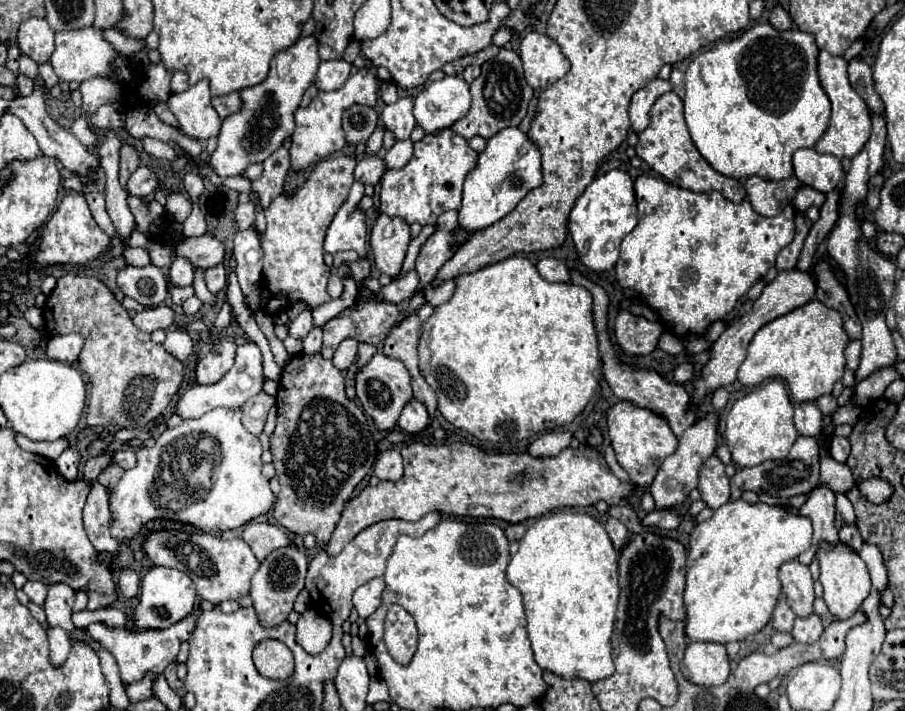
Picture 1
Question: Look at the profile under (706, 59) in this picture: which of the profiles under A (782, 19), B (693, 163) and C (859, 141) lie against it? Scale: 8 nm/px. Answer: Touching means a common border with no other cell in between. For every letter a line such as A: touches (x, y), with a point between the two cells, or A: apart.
A: touches (777, 29)
B: touches (705, 158)
C: touches (825, 94)

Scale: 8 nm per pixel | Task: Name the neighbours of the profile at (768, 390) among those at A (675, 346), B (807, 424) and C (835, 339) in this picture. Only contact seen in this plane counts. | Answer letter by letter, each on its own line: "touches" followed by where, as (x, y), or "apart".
A: apart
B: touches (793, 421)
C: touches (789, 393)

